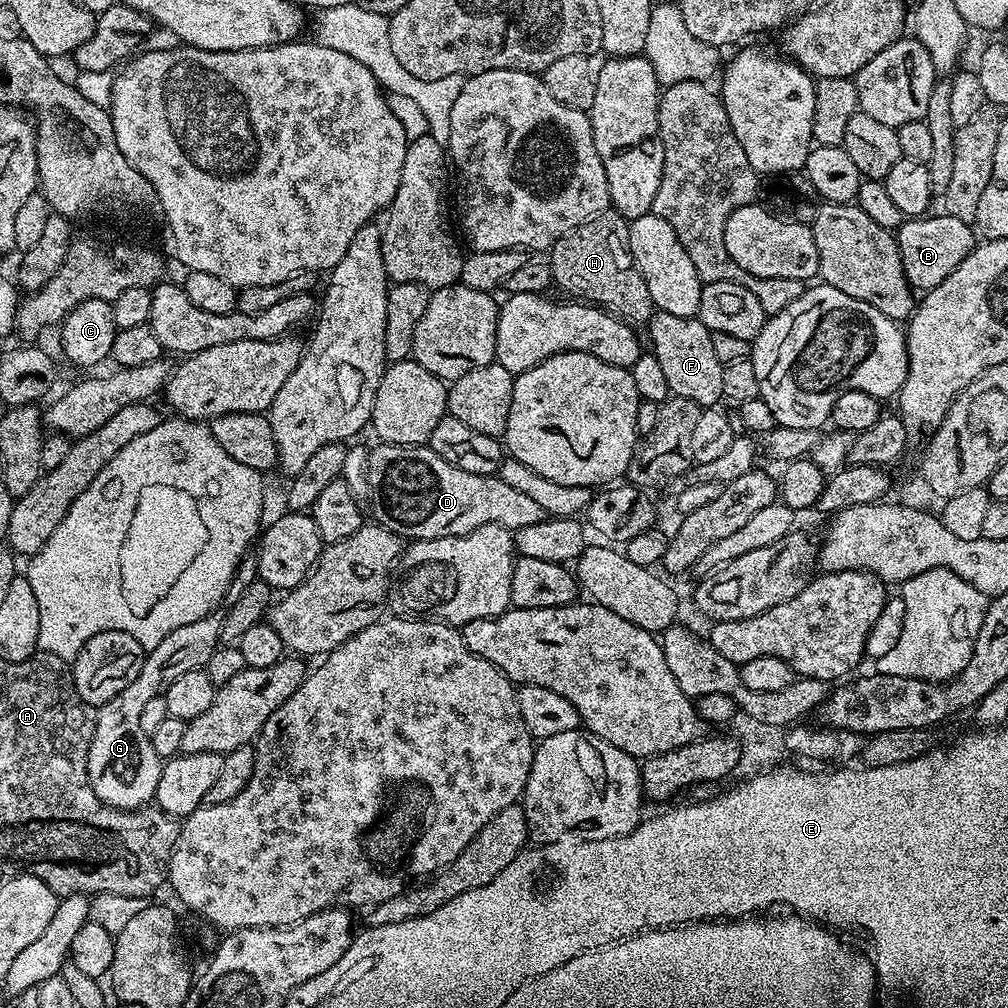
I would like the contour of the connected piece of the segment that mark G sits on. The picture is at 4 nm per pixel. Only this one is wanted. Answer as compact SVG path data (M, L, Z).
M216 614L204 616L198 622L190 622L190 626L178 626L178 630L166 634L166 638L145 655L138 678L134 678L122 694L114 694L110 702L95 709L88 751L88 787L101 805L117 810L139 810L155 797L164 766L149 733L142 730L140 715L146 702L161 695L174 678L190 670L206 668L210 656L221 647L220 621L221 617Z

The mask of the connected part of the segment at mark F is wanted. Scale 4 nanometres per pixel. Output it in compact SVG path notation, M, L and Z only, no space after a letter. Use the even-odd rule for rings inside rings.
M657 311L646 325L652 339L650 350L666 373L666 386L673 396L681 396L700 405L701 409L719 405L722 400L724 364L714 355L712 331L696 316L678 318L678 314Z

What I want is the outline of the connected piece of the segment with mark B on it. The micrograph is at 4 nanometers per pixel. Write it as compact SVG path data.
M947 214L932 215L905 219L894 232L902 260L902 270L909 285L916 290L933 288L946 278L950 278L950 274L954 274L954 270L958 270L958 266L966 262L966 258L978 243L973 225L962 222L962 218L954 218Z

